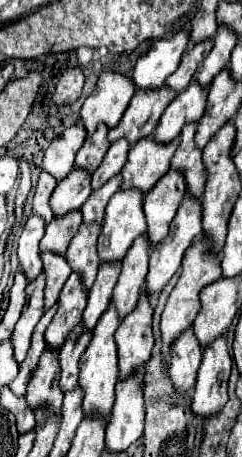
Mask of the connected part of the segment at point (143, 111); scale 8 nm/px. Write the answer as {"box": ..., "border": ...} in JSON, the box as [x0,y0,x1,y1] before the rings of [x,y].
{"box":[108,87,176,145],"border":[[[160,87],[158,91],[136,91],[118,127],[108,131],[108,141],[128,139],[134,145],[146,135],[152,135],[164,109],[174,97],[176,93],[168,87]]]}

